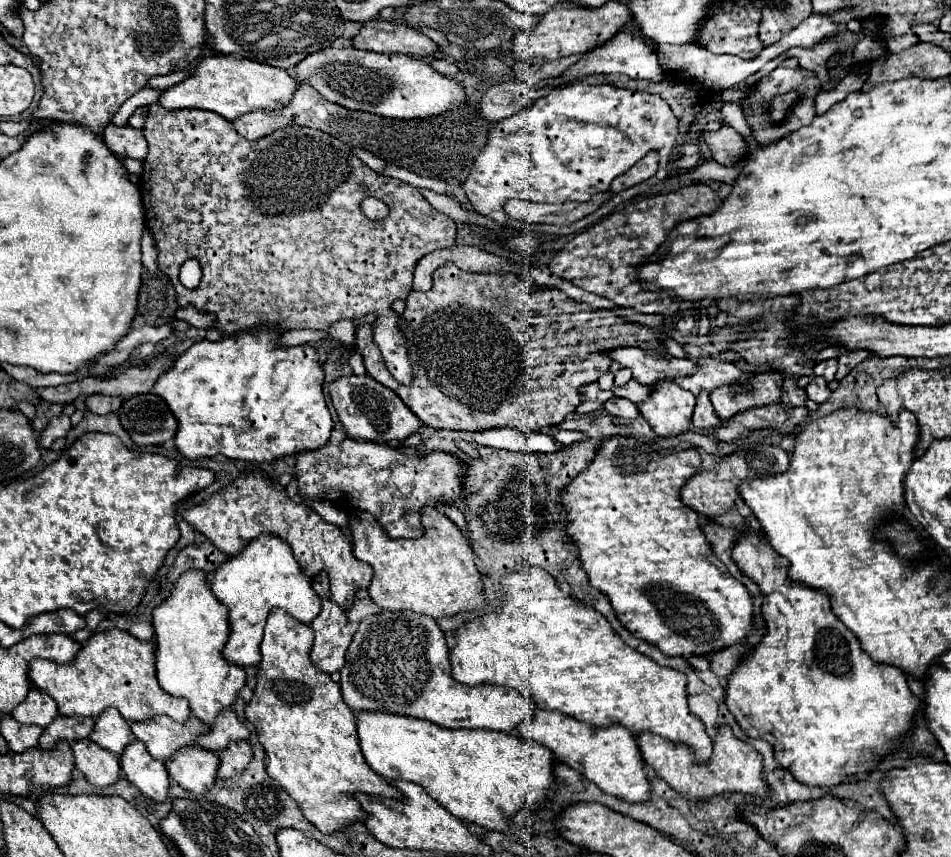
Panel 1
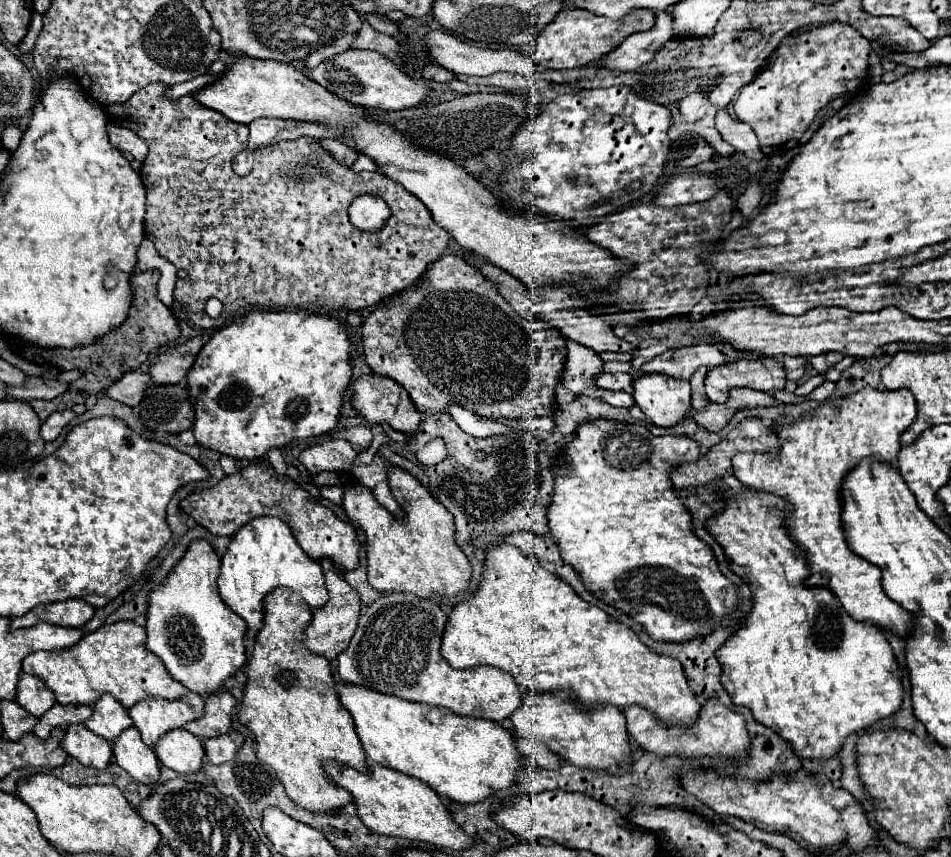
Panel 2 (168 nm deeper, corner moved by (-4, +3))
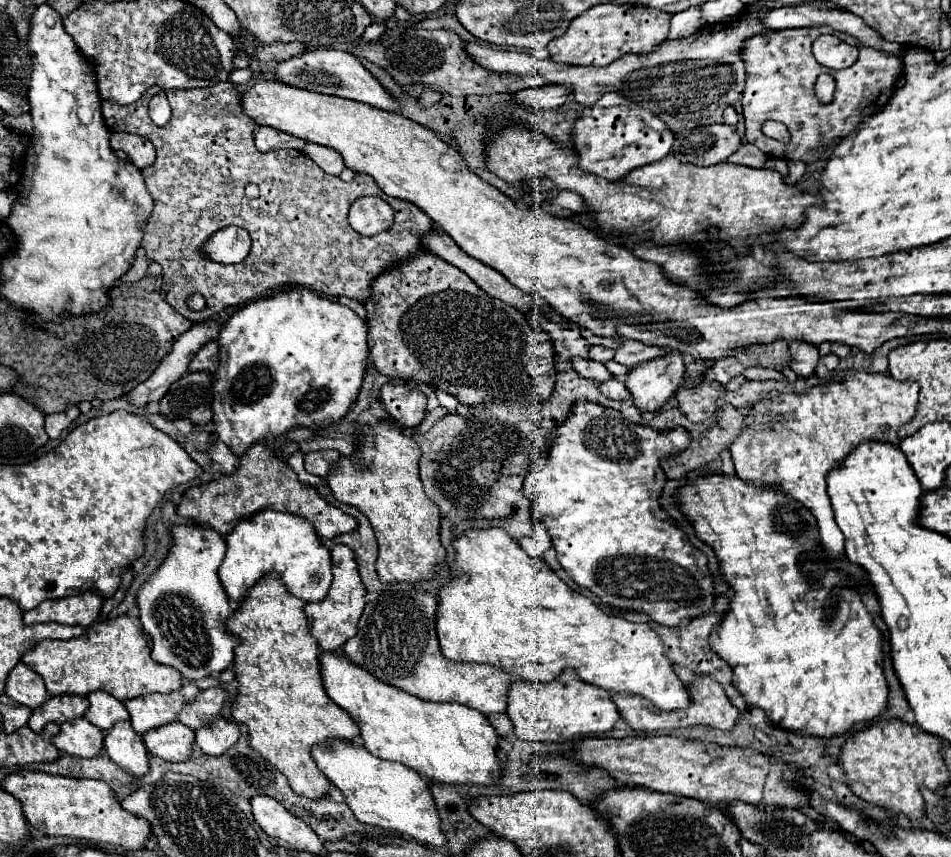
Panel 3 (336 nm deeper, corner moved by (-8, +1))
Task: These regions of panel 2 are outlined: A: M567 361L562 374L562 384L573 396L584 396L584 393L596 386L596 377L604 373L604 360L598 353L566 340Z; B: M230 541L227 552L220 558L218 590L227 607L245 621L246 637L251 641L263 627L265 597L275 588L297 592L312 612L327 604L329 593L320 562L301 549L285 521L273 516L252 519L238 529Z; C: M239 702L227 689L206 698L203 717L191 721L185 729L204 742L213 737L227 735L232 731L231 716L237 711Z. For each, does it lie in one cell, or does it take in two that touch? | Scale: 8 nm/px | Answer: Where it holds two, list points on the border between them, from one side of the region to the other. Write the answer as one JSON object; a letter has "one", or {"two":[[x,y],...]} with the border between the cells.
{"A":"one","B":"one","C":"one"}

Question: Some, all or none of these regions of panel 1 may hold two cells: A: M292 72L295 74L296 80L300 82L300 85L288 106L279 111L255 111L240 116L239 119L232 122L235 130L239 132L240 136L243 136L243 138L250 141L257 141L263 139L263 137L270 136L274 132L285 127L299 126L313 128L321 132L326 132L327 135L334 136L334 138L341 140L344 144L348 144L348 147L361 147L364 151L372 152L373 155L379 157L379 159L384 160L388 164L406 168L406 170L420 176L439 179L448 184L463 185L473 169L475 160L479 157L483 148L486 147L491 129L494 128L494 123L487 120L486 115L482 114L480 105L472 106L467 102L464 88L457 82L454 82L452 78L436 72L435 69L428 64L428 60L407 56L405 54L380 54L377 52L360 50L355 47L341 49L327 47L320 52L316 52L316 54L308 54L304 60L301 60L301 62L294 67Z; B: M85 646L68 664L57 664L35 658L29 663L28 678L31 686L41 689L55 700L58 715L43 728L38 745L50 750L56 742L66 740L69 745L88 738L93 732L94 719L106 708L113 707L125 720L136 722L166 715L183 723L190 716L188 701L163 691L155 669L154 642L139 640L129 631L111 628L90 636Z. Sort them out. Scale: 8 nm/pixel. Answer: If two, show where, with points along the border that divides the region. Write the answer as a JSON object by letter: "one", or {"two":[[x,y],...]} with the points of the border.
{"A":{"two":[[300,82],[305,80],[325,98],[347,108],[392,118],[433,116],[466,102]]},"B":{"two":[[58,715],[88,715],[93,719]]}}

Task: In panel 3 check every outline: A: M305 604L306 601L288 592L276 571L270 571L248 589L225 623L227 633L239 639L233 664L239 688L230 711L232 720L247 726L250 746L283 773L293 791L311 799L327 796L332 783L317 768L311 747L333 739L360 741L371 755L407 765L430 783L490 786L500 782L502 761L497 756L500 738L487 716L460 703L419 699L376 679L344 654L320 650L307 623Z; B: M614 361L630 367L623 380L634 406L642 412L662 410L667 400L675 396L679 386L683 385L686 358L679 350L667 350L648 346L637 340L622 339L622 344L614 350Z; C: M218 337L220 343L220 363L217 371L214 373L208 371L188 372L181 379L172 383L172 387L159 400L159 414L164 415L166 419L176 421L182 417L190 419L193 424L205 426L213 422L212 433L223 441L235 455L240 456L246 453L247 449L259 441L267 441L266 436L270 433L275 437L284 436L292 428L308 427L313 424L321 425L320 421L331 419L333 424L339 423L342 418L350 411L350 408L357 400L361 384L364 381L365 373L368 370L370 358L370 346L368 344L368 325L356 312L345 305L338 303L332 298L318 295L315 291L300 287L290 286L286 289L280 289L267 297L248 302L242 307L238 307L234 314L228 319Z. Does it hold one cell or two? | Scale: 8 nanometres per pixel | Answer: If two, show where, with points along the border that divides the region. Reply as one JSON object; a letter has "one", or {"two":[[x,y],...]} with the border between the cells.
{"A":{"two":[[321,650],[318,656],[318,665],[324,691],[356,724],[359,740]]},"B":{"two":[[668,352],[656,358],[639,362],[630,368]]},"C":{"two":[[214,373],[215,378],[212,382],[211,401],[213,421]]}}

